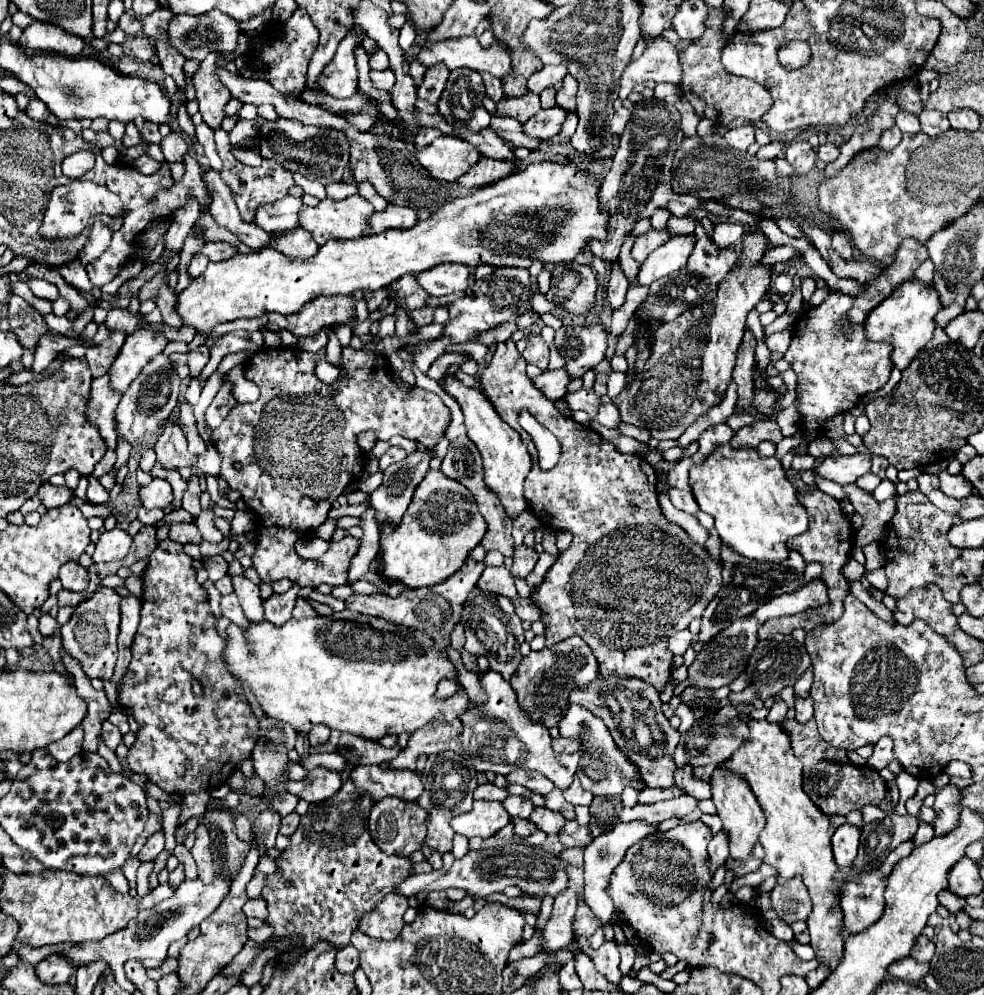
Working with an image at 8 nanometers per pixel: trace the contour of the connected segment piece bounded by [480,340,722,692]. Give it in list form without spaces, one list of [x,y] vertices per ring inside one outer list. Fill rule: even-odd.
[[[512,340],[500,342],[496,346],[492,362],[480,376],[480,388],[486,392],[502,420],[520,432],[528,450],[532,450],[532,442],[528,432],[524,432],[518,424],[520,410],[528,410],[540,424],[548,426],[548,430],[562,446],[562,458],[558,466],[544,472],[544,476],[540,476],[536,456],[532,456],[532,470],[524,482],[524,498],[528,500],[532,514],[548,528],[562,528],[574,536],[568,550],[558,554],[558,560],[546,572],[544,582],[532,592],[534,604],[540,606],[546,614],[542,620],[546,624],[546,646],[552,648],[570,636],[580,636],[592,648],[600,664],[598,676],[618,676],[622,680],[626,680],[626,676],[634,676],[654,684],[654,688],[662,692],[670,680],[674,658],[668,650],[668,638],[674,632],[688,628],[694,618],[702,616],[706,604],[716,596],[722,584],[722,564],[714,562],[706,548],[692,542],[678,524],[666,520],[660,508],[652,508],[660,506],[656,492],[658,476],[642,456],[622,454],[614,444],[604,442],[602,436],[592,428],[562,416],[562,412],[554,408],[554,402],[542,396],[542,392],[528,378],[526,360],[522,360],[522,354],[516,350]],[[630,502],[640,506],[636,516],[628,514]]]

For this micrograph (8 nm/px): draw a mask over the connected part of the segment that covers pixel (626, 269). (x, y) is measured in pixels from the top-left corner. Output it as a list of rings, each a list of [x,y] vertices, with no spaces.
[[[631,232],[626,234],[626,240],[624,240],[619,254],[619,261],[621,263],[621,268],[628,279],[628,281],[632,281],[636,276],[640,269],[641,264],[636,262],[631,256],[631,248],[634,244],[633,236]]]

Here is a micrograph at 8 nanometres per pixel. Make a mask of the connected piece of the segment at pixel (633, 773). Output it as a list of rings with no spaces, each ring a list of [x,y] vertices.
[[[572,704],[564,716],[564,720],[560,720],[558,730],[562,736],[566,738],[576,738],[580,740],[582,746],[582,760],[578,764],[576,776],[580,778],[582,786],[586,790],[590,790],[592,794],[602,794],[602,796],[620,796],[624,792],[626,786],[636,786],[642,784],[642,776],[638,776],[638,768],[634,764],[630,764],[630,758],[614,744],[608,728],[602,724],[602,720],[594,718],[586,708]]]

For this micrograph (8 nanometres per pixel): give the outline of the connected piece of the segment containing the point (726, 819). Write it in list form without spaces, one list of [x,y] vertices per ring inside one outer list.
[[[718,766],[712,774],[710,786],[712,786],[712,802],[716,804],[724,830],[730,836],[730,858],[744,860],[752,854],[752,846],[758,842],[758,836],[766,824],[764,812],[762,812],[754,792],[750,792],[750,788],[746,786],[746,780],[742,780],[742,776],[734,774],[734,772],[726,772]]]

